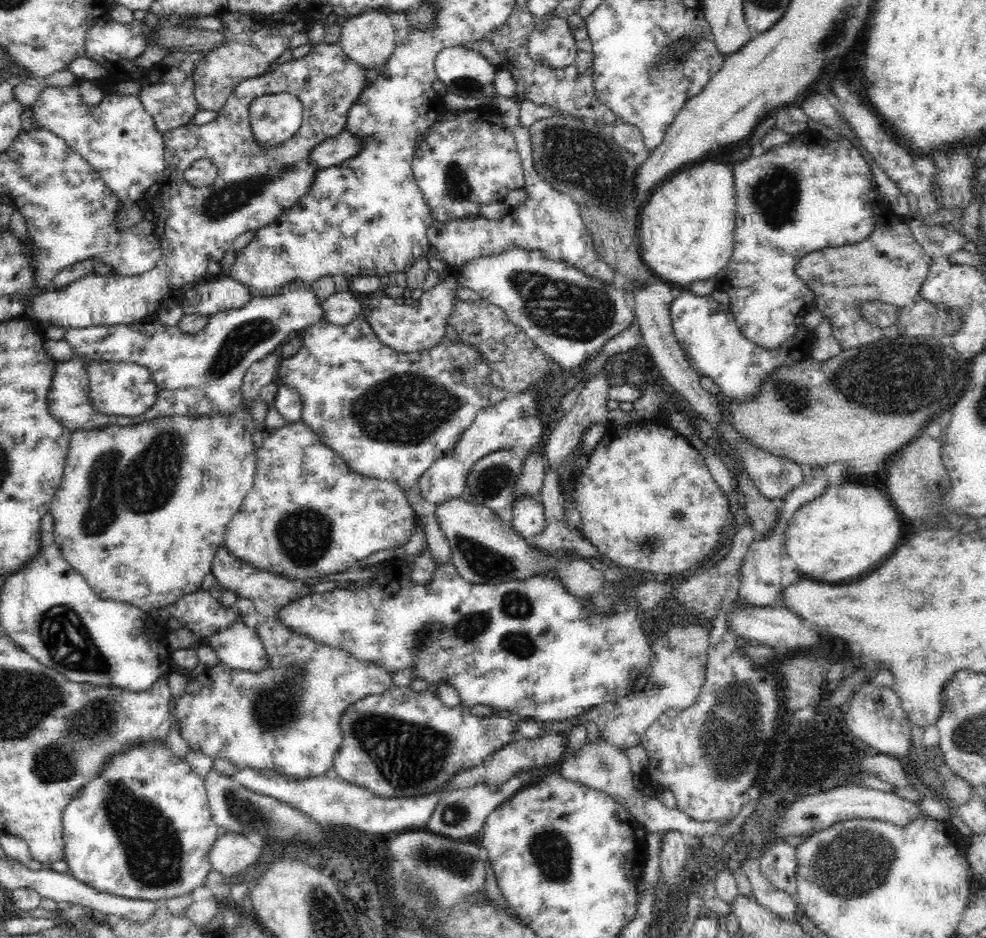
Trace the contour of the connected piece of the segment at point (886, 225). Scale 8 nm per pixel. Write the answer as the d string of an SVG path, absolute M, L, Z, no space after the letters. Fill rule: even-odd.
M890 213L878 219L875 229L860 243L808 253L798 261L795 271L800 281L811 288L814 308L822 312L823 320L830 320L833 336L843 351L882 337L929 336L941 340L952 336L962 324L959 310L930 304L919 293L930 266L931 258L913 236L909 223ZM866 300L898 307L899 320L884 328L870 324L860 315L858 305Z

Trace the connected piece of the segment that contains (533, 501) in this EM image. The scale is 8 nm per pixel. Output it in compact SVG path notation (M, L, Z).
M518 498L512 505L512 524L516 532L526 540L532 540L544 530L544 508L539 498Z

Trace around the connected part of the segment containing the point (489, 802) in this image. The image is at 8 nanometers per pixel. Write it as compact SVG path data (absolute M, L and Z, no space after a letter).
M530 770L516 773L501 787L492 788L486 783L480 782L472 787L447 790L440 796L440 800L438 800L438 804L436 804L436 808L434 808L430 820L426 822L424 828L431 833L450 837L454 840L477 840L488 815L524 785L530 784L538 775L539 771Z

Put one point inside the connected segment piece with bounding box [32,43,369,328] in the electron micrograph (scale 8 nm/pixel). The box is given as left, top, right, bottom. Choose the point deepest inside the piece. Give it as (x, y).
(253, 187)

